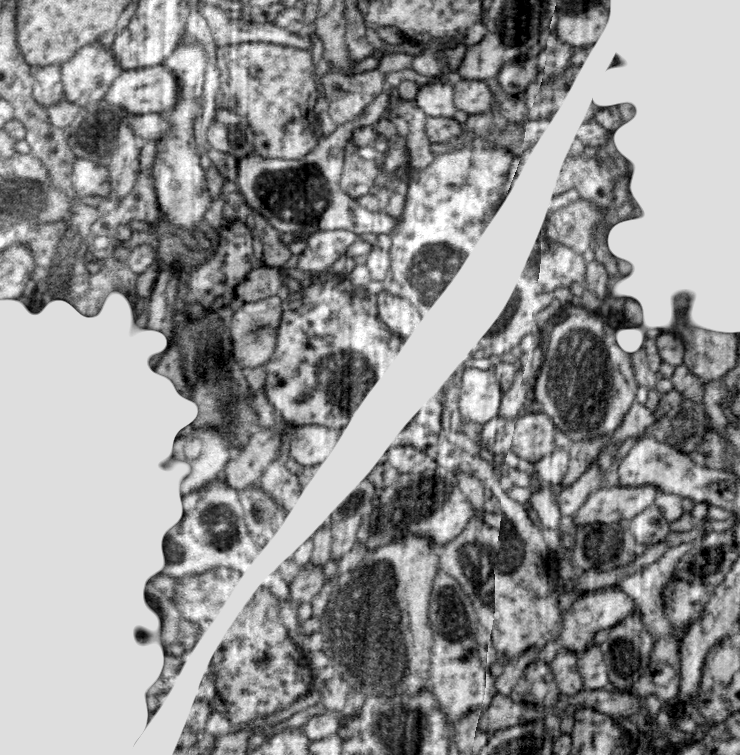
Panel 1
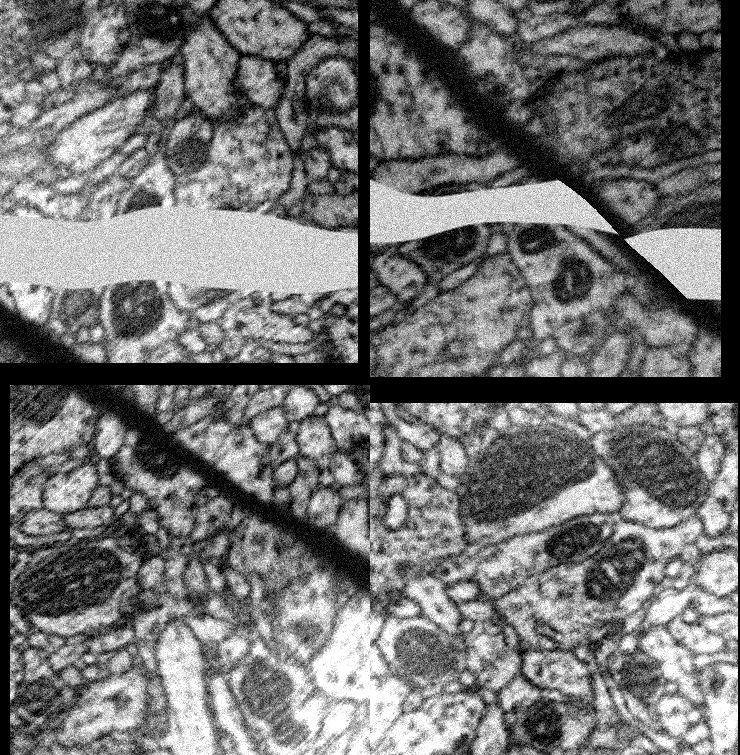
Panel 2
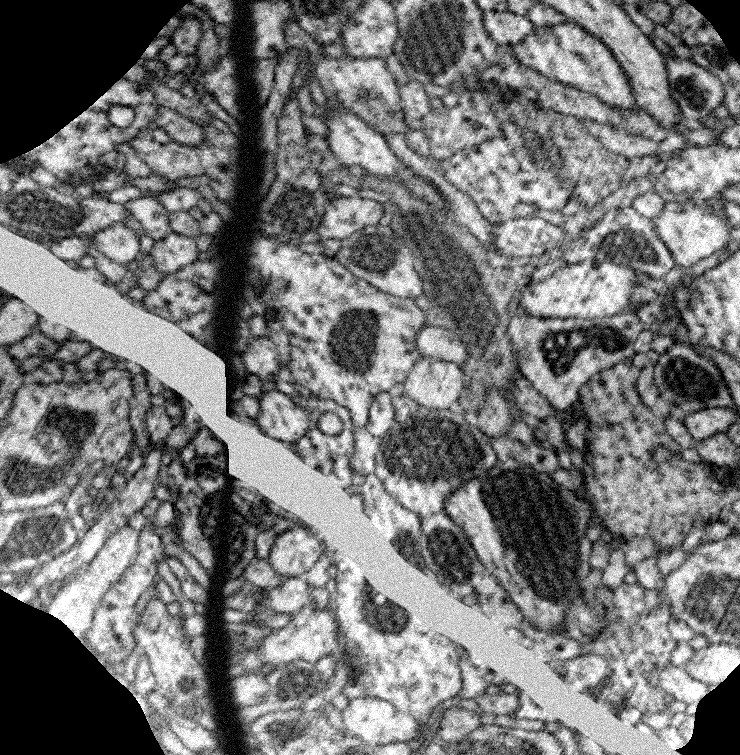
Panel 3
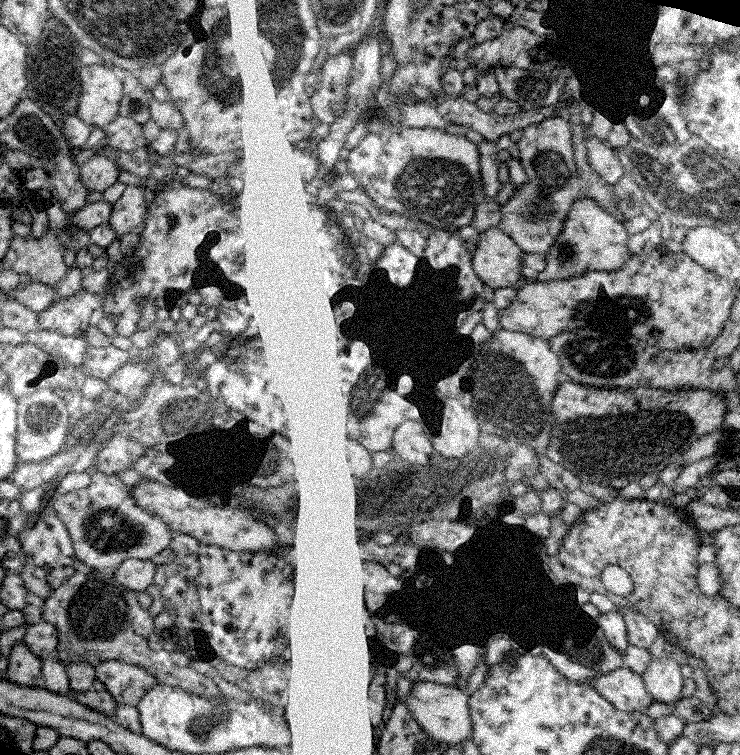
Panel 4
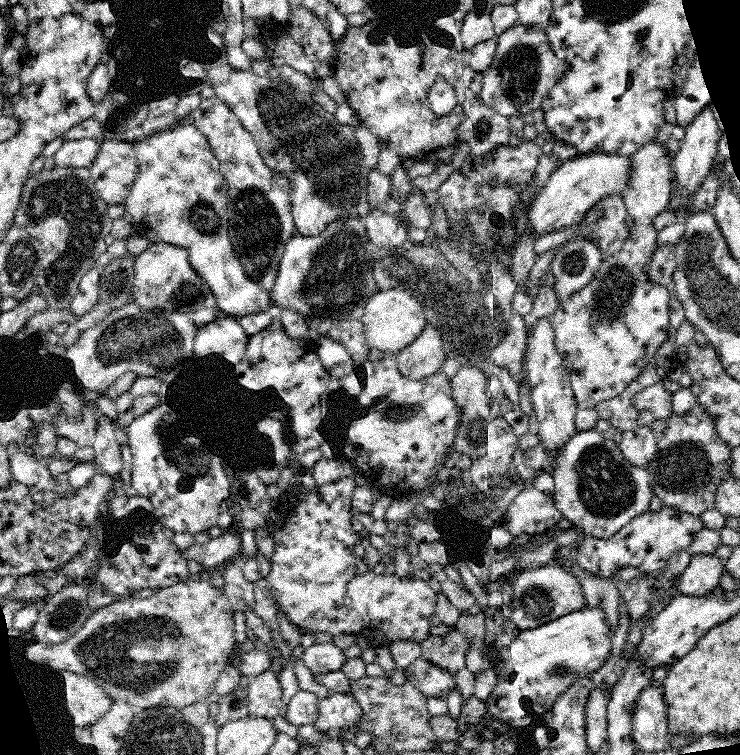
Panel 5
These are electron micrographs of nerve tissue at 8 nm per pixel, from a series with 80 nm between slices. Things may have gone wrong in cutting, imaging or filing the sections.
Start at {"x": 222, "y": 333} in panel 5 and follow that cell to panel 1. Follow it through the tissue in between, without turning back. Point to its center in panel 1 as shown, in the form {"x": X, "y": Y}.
{"x": 532, "y": 435}

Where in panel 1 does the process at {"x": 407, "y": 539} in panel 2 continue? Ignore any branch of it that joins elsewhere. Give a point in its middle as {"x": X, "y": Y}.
{"x": 407, "y": 734}

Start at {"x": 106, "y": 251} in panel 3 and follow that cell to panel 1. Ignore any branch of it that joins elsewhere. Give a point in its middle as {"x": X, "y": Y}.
{"x": 473, "y": 97}

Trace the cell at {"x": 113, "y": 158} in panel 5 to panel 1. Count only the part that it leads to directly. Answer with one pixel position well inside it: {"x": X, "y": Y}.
{"x": 593, "y": 612}

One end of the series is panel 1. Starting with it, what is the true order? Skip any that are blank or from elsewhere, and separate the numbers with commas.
1, 2, 3, 4, 5

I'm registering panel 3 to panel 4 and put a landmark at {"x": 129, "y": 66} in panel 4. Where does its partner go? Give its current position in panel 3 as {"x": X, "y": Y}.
{"x": 0, "y": 359}

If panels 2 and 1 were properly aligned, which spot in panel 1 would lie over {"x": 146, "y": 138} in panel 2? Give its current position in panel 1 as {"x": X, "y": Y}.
{"x": 207, "y": 165}

